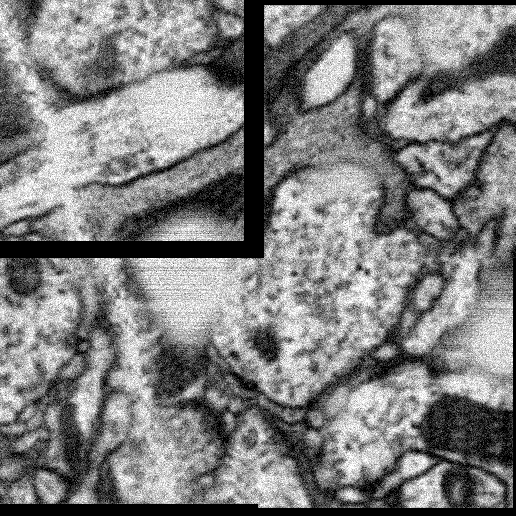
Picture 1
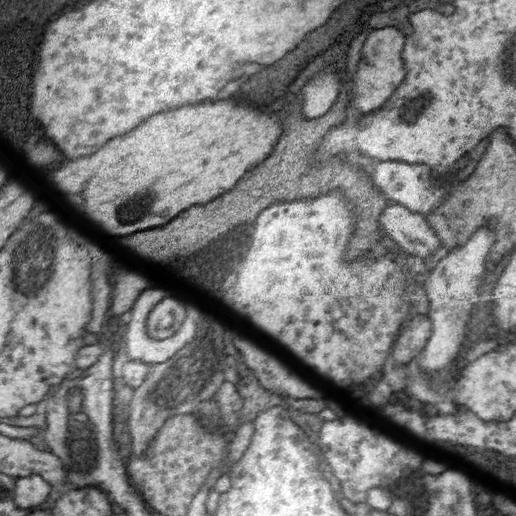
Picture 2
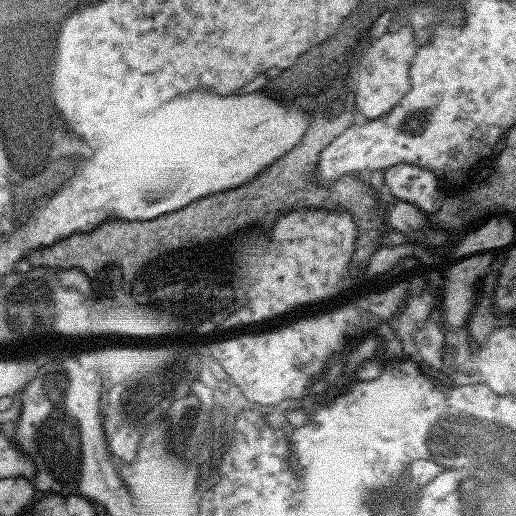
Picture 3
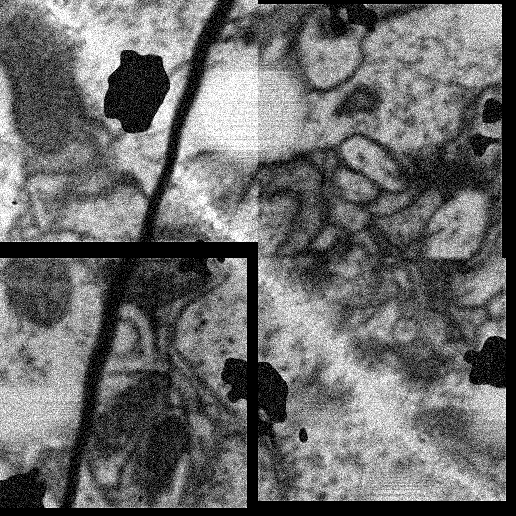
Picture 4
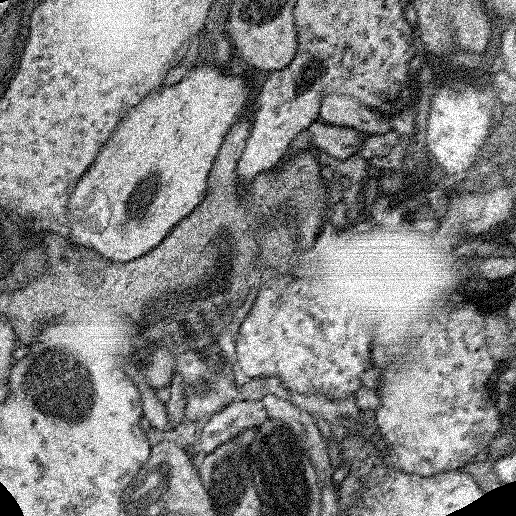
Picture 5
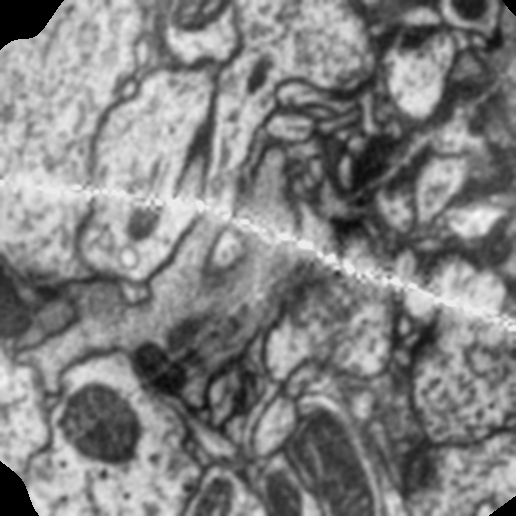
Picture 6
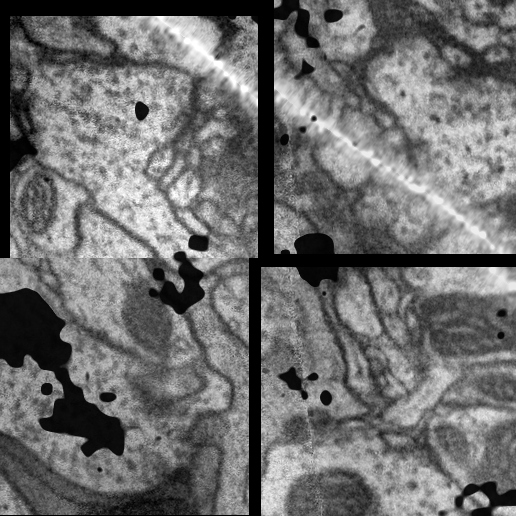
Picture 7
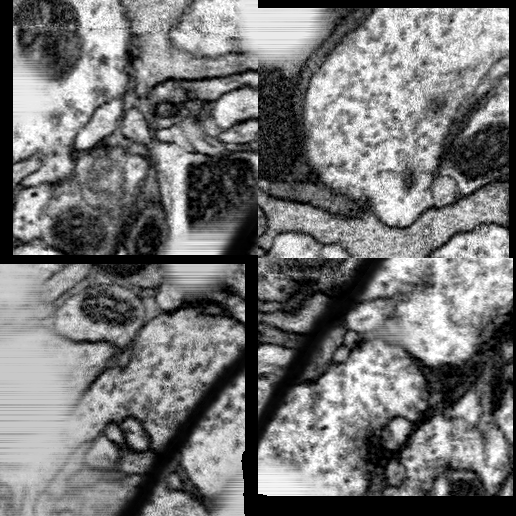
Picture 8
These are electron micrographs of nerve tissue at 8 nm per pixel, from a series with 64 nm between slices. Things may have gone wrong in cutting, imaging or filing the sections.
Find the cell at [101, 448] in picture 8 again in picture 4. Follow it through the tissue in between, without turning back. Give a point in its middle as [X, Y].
[355, 188]

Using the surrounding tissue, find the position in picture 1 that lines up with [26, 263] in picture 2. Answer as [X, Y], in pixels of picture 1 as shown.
[18, 274]

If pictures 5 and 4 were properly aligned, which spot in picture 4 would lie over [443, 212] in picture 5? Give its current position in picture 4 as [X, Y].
[419, 274]

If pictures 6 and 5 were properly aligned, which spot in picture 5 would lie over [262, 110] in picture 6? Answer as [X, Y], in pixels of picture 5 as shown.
[301, 119]

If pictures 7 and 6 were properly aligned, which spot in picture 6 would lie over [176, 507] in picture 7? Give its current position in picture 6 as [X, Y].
[18, 313]

